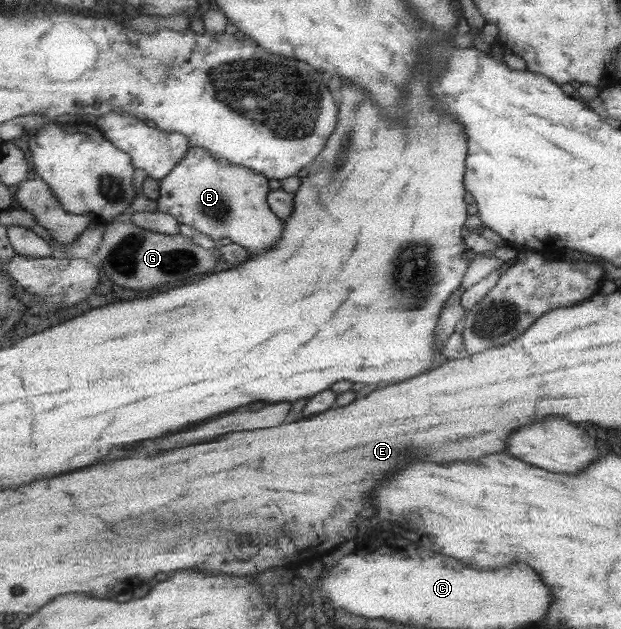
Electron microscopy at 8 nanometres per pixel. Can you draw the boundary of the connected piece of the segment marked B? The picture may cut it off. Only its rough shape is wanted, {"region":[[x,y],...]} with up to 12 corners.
{"region":[[191,147],[159,210],[216,242],[272,250],[270,179]]}

